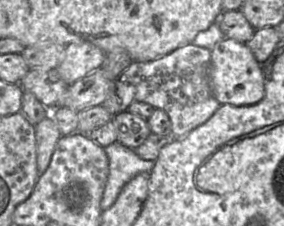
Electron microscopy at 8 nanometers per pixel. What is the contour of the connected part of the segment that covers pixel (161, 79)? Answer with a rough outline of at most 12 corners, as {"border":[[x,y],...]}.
{"border":[[189,43],[133,61],[101,105],[168,114],[172,140],[210,119],[209,49]]}

